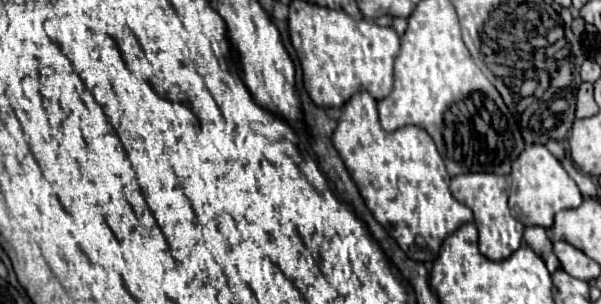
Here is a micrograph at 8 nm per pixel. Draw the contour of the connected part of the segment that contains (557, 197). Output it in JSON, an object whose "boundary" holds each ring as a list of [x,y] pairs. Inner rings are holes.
{"boundary":[[[529,145],[523,149],[519,159],[515,159],[511,171],[509,207],[515,219],[519,219],[523,225],[539,225],[547,229],[551,227],[555,213],[559,213],[561,209],[579,207],[581,201],[583,197],[575,181],[567,175],[559,159],[545,145]]]}

